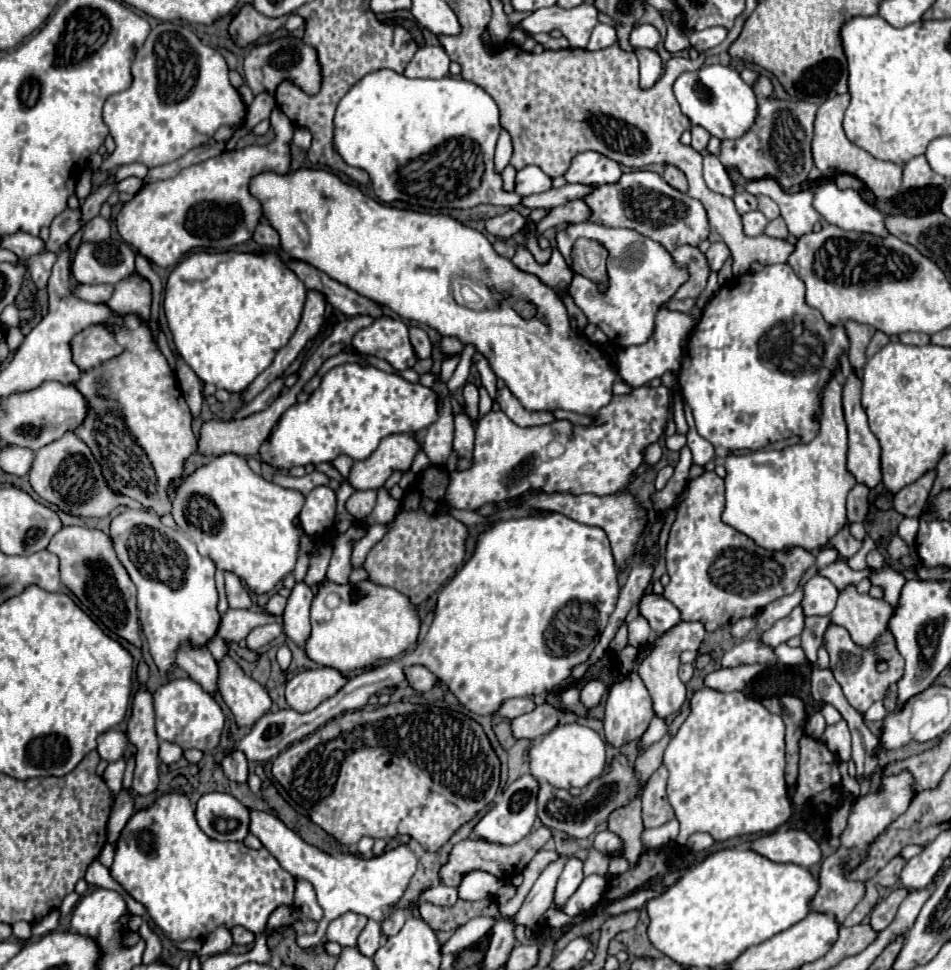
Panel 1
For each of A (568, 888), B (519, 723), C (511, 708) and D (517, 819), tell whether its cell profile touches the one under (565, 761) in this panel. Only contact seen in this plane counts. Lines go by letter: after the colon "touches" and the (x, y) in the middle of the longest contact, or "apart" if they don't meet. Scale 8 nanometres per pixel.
A: apart
B: touches (547, 732)
C: apart
D: touches (535, 777)

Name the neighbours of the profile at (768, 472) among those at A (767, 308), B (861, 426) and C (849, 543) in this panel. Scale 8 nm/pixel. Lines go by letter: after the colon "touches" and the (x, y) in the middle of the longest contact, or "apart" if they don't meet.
A: touches (818, 423)
B: touches (846, 434)
C: touches (834, 535)

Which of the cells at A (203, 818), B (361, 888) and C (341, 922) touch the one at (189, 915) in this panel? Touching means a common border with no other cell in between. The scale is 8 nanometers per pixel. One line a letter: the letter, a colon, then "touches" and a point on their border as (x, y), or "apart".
A: touches (209, 835)
B: touches (279, 862)
C: apart

